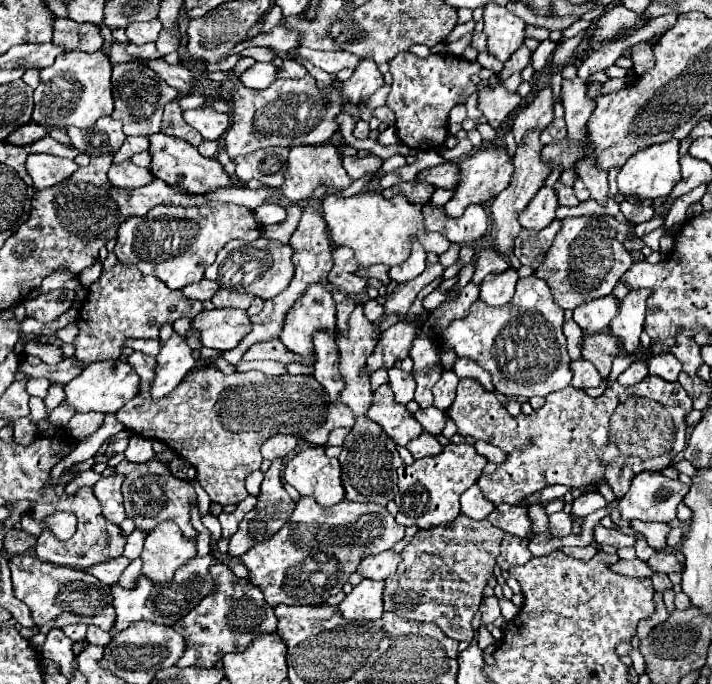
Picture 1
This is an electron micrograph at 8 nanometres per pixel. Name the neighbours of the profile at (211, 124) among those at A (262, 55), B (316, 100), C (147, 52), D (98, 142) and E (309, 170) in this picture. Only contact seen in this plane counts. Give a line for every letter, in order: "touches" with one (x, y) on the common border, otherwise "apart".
A: apart
B: touches (229, 124)
C: apart
D: apart
E: apart

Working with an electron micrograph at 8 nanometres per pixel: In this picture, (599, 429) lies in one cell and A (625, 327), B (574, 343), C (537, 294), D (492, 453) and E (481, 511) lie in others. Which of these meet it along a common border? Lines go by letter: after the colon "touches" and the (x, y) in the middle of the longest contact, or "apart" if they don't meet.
A: apart
B: apart
C: touches (558, 390)
D: touches (496, 446)
E: touches (486, 495)

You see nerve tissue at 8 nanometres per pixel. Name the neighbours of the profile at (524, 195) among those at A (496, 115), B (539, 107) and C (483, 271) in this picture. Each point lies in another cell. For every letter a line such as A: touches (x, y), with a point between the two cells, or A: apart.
A: apart
B: touches (526, 134)
C: touches (499, 252)

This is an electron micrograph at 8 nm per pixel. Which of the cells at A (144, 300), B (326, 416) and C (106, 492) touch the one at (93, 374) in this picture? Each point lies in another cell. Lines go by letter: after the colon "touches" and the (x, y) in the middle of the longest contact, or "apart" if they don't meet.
A: touches (104, 360)
B: touches (126, 403)
C: apart

